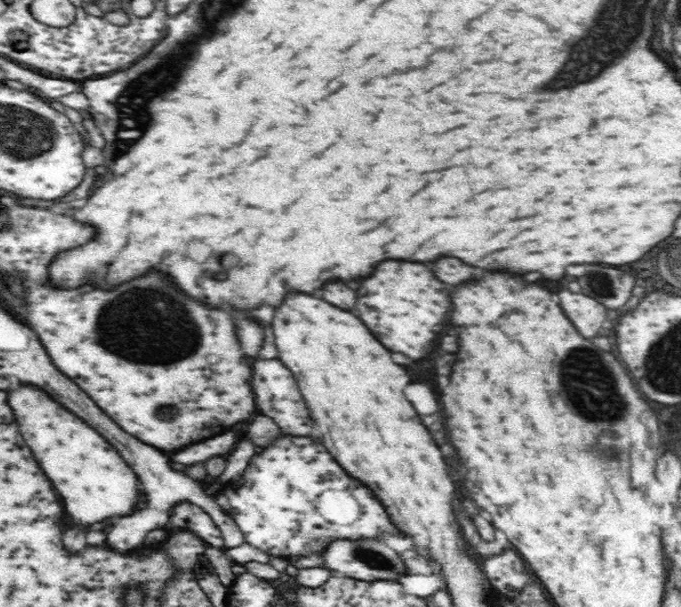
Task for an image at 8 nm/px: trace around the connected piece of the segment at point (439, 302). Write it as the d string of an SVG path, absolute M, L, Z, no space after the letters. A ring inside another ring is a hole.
M390 260L380 264L378 270L362 284L358 290L356 310L370 332L388 350L420 360L438 346L438 338L450 312L450 290L454 288L434 278L434 272L428 266Z

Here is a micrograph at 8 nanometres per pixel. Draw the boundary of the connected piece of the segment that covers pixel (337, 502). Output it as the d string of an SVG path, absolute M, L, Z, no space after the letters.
M298 436L278 438L274 446L270 444L268 450L252 458L242 476L242 486L232 488L232 494L216 496L218 506L244 532L246 542L276 556L294 552L309 556L318 554L320 546L330 542L328 536L332 540L374 536L392 526L392 519L372 490L346 476L320 442Z

